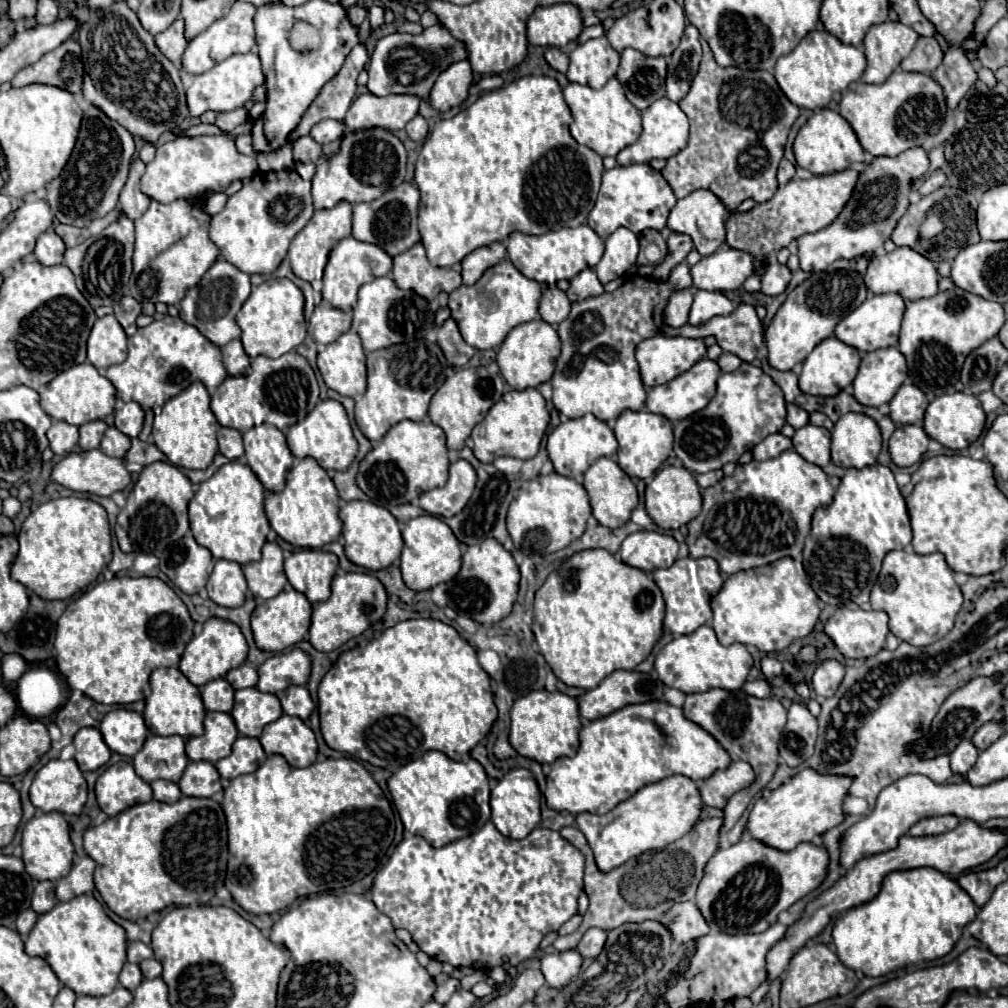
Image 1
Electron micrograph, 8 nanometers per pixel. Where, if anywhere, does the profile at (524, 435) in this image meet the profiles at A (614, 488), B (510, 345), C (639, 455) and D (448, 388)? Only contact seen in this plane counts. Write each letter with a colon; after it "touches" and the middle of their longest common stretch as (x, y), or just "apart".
A: apart
B: touches (522, 389)
C: apart
D: touches (485, 414)

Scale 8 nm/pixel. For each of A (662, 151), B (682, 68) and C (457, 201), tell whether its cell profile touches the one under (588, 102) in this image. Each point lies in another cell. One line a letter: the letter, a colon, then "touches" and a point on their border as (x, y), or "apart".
A: touches (637, 138)
B: apart
C: touches (570, 125)

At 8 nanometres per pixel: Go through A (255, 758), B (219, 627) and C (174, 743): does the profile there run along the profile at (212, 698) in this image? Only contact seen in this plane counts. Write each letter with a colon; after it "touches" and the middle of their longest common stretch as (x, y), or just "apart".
A: apart
B: touches (211, 680)
C: apart

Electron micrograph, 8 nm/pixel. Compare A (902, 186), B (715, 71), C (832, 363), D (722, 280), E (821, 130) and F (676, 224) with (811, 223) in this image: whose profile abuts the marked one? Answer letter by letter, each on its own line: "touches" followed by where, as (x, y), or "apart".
A: touches (838, 213)
B: touches (769, 198)
C: apart
D: touches (747, 253)
E: touches (831, 172)
F: touches (724, 229)

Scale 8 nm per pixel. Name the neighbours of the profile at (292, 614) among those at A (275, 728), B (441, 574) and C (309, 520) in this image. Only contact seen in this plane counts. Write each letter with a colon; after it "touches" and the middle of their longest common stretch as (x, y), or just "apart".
A: apart
B: apart
C: apart

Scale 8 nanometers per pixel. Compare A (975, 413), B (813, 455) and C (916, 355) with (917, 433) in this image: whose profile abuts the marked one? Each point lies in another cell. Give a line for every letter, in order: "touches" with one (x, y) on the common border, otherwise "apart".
A: touches (925, 432)
B: apart
C: apart

